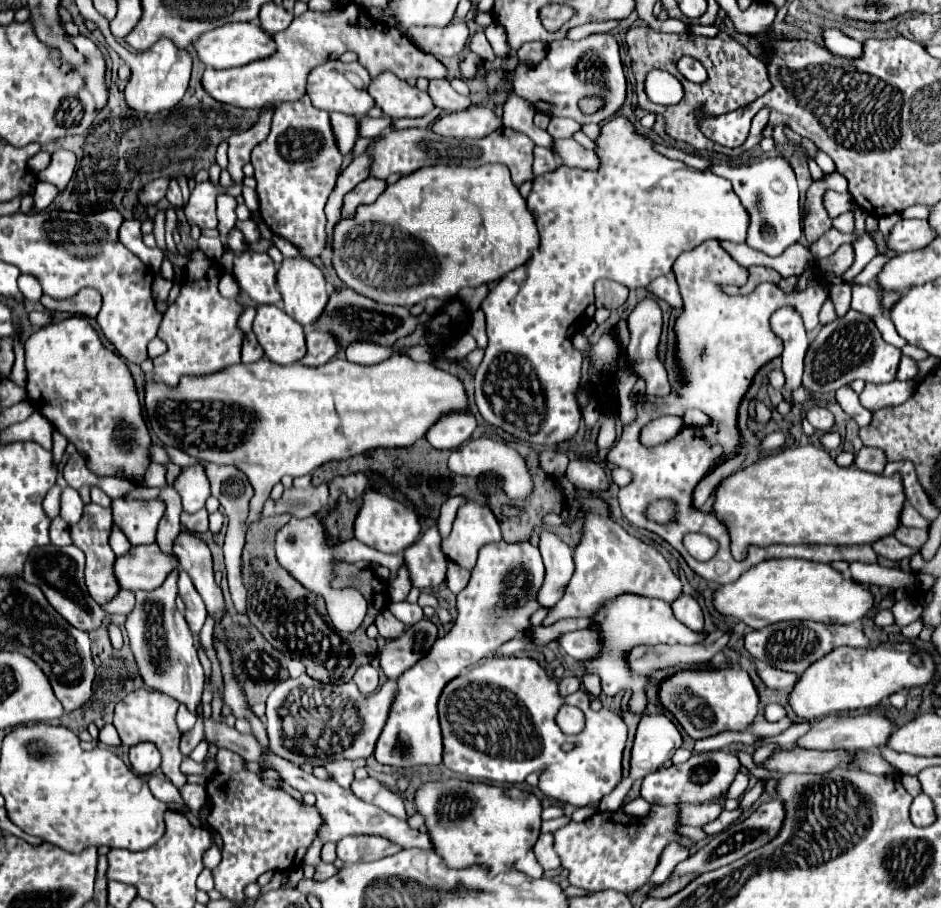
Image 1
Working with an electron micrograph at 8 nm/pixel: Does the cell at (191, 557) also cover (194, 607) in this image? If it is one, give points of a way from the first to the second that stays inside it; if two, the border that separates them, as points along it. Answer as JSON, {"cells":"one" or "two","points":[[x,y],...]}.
{"cells":"two","points":[[179,570],[187,572],[191,577],[196,591],[199,592],[205,603],[208,614]]}

